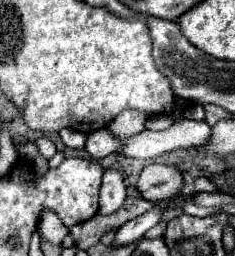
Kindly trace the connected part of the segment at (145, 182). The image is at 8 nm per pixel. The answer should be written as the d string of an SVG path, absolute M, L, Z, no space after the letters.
M147 165L135 189L147 201L161 201L173 197L181 187L181 169L167 165Z

